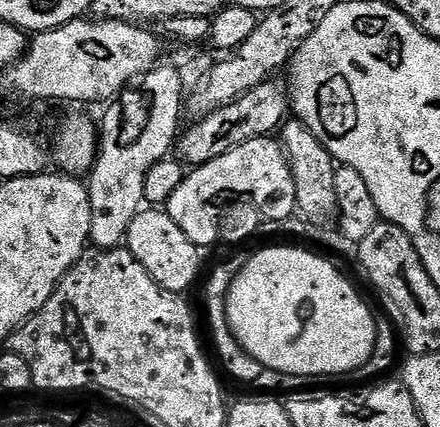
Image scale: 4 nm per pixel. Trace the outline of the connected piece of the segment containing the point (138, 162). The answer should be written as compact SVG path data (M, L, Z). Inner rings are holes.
M163 66L152 67L106 104L103 127L101 123L98 128L99 154L96 155L95 164L92 165L86 180L91 210L90 242L96 248L119 249L124 246L129 225L133 225L133 217L137 217L145 207L145 177L149 169L153 169L153 165L157 165L162 159L168 158L180 138L179 114L182 116L185 111L185 88L179 76L179 67Z

